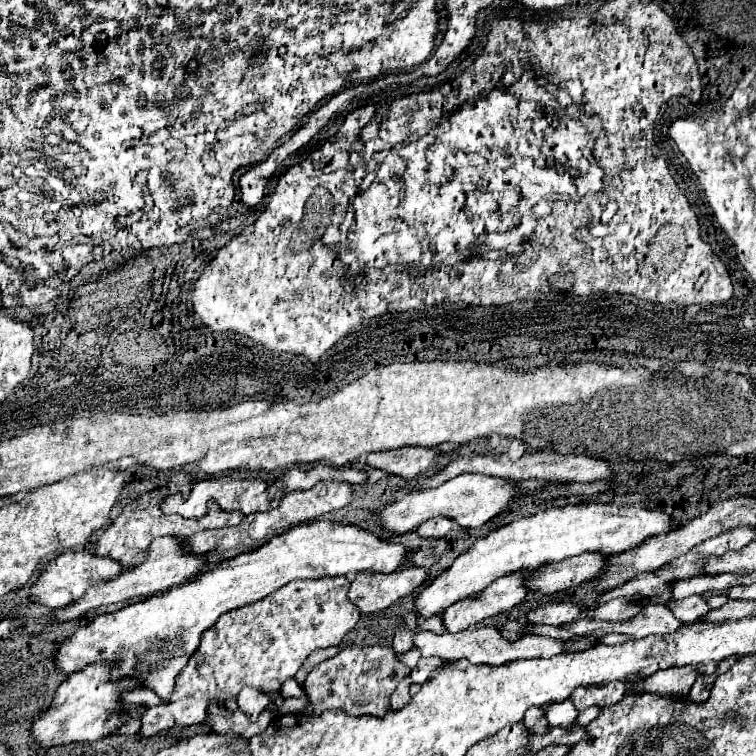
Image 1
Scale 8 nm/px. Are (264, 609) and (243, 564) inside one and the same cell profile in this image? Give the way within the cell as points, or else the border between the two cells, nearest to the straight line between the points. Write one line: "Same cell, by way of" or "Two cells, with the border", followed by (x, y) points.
Two cells, with the border (234, 610), (263, 600), (263, 598), (270, 596), (273, 592), (284, 586)

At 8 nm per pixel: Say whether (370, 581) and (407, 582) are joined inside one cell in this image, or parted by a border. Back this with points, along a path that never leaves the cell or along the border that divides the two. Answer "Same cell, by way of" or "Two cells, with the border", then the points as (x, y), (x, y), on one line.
Same cell, by way of (389, 582)

